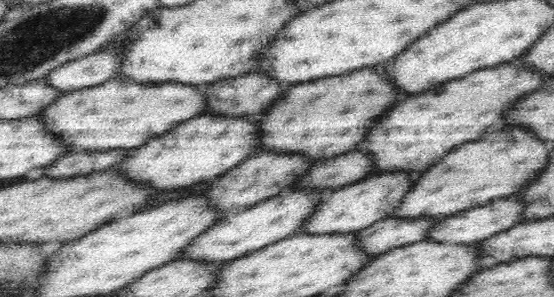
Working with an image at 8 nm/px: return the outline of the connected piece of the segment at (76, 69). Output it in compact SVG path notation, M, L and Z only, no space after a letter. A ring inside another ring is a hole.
M107 47L105 51L76 59L54 69L45 80L61 93L67 93L82 87L93 87L115 78L121 67L121 56L116 47Z

